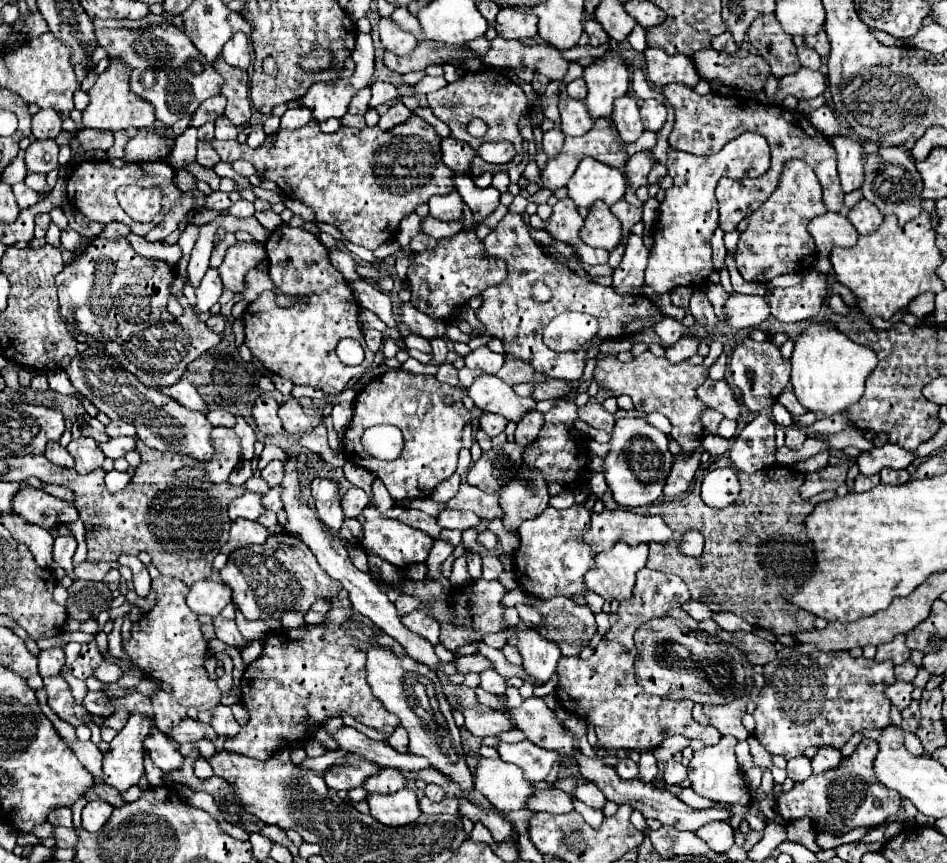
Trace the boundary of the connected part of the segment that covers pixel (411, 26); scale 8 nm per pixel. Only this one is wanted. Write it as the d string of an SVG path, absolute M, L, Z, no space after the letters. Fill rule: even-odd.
M396 8L396 10L392 12L390 20L398 22L398 24L402 26L402 30L406 30L406 32L414 34L418 42L432 42L432 40L426 40L426 38L424 38L424 32L422 32L422 30L420 30L420 26L418 26L418 24L420 24L420 22L418 22L418 18L416 18L416 16L412 16L406 8Z

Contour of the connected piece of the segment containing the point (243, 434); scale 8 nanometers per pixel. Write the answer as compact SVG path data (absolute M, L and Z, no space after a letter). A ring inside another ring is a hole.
M234 416L236 418L236 434L242 440L242 458L244 460L251 460L254 458L254 444L256 442L255 431L244 422L242 416Z

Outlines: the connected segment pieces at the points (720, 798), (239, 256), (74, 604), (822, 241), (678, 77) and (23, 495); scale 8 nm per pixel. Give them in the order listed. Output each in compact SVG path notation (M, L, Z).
M722 736L722 740L716 746L706 746L698 752L694 752L694 758L688 764L688 778L692 782L692 790L704 798L716 800L716 802L732 802L732 804L742 804L746 806L750 802L750 792L744 786L744 774L736 762L734 746L736 738L732 736Z
M236 242L226 250L224 262L218 268L224 290L232 290L234 294L244 290L244 276L252 270L260 260L266 258L264 244L254 242Z
M74 580L68 592L70 592L68 616L78 620L96 618L102 610L108 610L112 606L112 592L106 582Z
M826 212L822 216L816 216L808 224L808 232L812 234L816 248L822 256L830 256L830 250L834 246L850 248L858 242L856 228L852 226L852 222L846 220L846 216L838 212Z
M646 48L646 78L658 86L666 86L670 82L682 82L686 86L696 86L702 78L688 54L666 56L664 50Z
M26 486L16 494L14 512L26 522L46 530L52 530L64 522L74 522L78 518L74 506L32 486Z

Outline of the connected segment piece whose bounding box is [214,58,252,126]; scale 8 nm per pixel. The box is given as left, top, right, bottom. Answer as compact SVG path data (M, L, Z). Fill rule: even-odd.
M218 58L214 62L214 68L224 78L224 84L222 84L222 90L220 90L220 94L224 94L228 98L224 114L236 126L242 126L252 114L250 100L248 100L248 74L240 68L228 66L222 58Z

